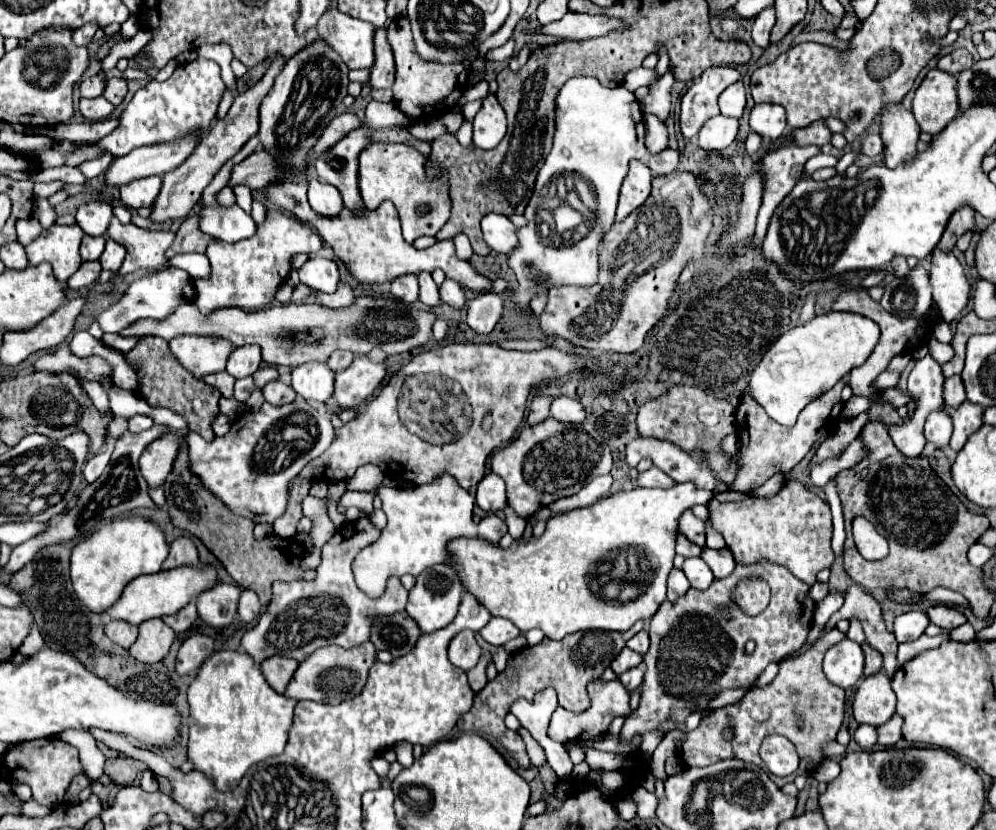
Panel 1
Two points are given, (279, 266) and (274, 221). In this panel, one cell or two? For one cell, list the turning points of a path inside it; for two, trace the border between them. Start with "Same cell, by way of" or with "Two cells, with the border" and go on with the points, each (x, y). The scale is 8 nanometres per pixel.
Same cell, by way of (280, 244)

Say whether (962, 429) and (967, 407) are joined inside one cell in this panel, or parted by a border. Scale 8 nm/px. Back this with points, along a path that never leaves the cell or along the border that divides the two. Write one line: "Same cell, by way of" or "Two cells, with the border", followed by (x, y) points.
Same cell, by way of (961, 418)

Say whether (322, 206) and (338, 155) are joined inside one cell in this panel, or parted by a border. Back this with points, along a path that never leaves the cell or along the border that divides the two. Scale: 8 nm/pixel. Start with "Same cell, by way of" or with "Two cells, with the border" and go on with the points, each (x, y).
Two cells, with the border (314, 175), (320, 181), (324, 181), (324, 183), (329, 183), (337, 187), (337, 190), (339, 190), (339, 192), (342, 194), (344, 207)

